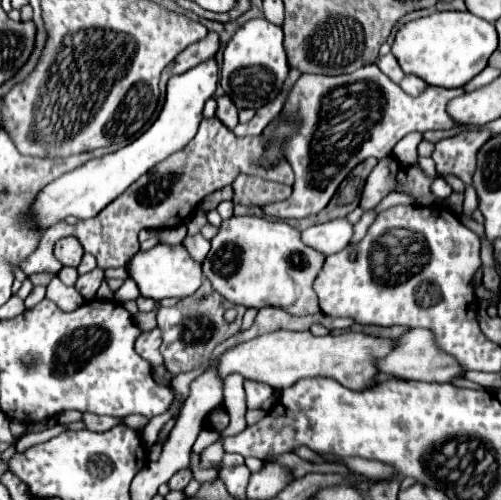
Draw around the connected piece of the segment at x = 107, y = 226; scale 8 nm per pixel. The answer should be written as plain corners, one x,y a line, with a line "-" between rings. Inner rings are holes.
204,118
198,134
190,140
186,148
180,152
174,152
168,156
162,164
156,164
142,180
136,180
110,208
104,208
98,216
90,220
80,220
78,224
70,226
66,222
58,222
50,226
42,240
22,264
22,272
26,276
36,272
49,272
57,274
62,269
62,264
55,258
54,244
64,236
74,236
82,242
84,250
94,254
100,268
116,268
126,266
130,258
138,252
138,232
142,228
148,230
160,230
160,228
172,228
180,222
184,222
198,202
202,202
204,196
228,186
234,182
238,174
254,174
262,176
266,180
294,182
294,172
286,160
278,160
276,166
264,168
258,164
258,160
264,158
264,144
260,144
260,136
246,136
238,138
232,130
228,130
218,118

